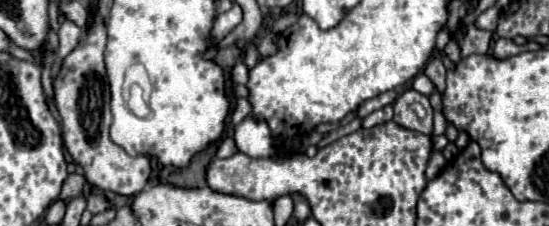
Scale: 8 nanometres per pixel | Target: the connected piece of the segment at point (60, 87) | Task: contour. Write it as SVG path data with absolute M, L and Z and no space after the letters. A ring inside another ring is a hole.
M96 20L80 38L78 46L62 60L60 72L52 78L54 102L60 114L62 140L76 164L84 168L88 182L96 186L94 192L112 190L116 194L132 196L144 188L150 176L150 160L146 154L130 156L124 148L114 144L108 136L112 122L110 114L110 80L106 78L106 24Z

